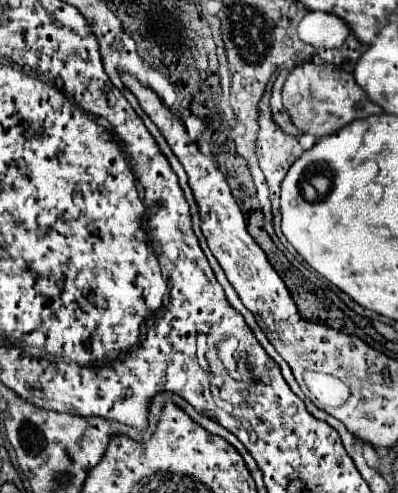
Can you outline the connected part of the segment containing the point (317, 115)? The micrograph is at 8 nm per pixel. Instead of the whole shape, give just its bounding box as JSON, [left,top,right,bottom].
[282,62,382,140]

